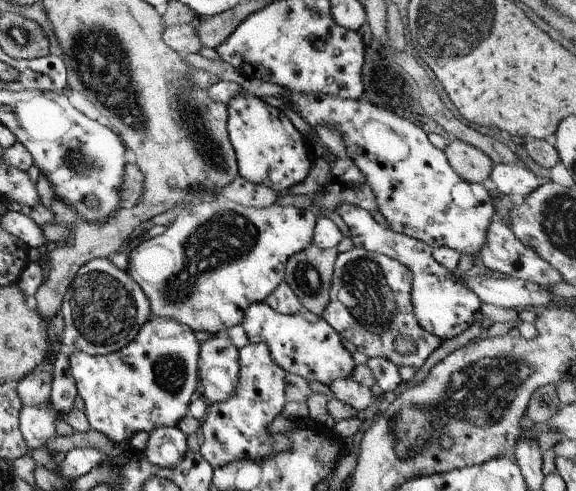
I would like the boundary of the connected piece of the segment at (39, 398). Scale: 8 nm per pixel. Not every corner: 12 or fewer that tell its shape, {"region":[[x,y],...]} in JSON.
{"region":[[35,368],[17,382],[21,406],[47,406],[51,374]]}

